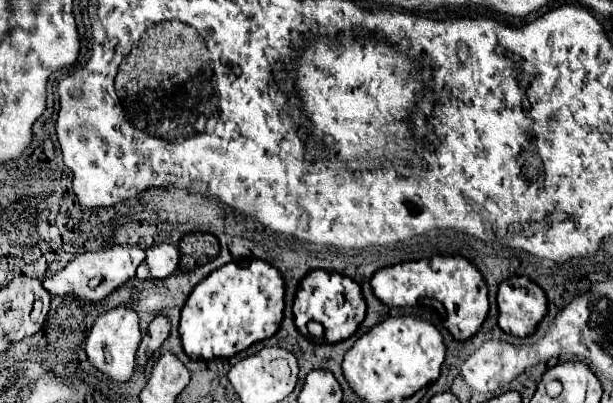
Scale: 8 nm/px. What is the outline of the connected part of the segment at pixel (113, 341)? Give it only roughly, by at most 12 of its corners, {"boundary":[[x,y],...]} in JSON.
{"boundary":[[115,307],[87,337],[89,363],[111,381],[135,371],[137,313]]}

